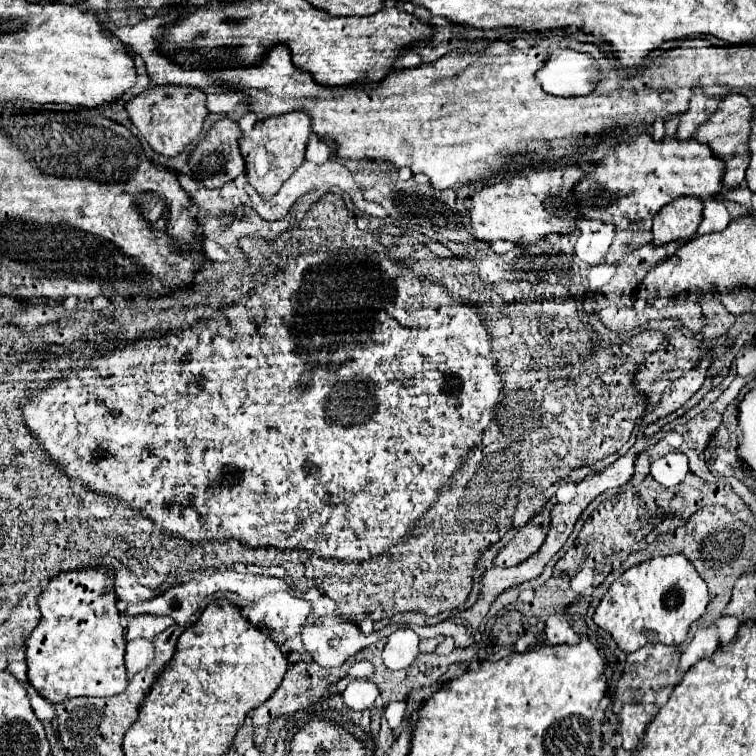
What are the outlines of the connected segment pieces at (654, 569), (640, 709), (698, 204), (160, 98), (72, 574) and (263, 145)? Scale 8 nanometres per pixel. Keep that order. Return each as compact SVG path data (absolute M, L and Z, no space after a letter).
M685 555L653 557L641 565L627 569L597 605L593 621L605 629L619 649L633 653L647 643L663 643L667 647L679 647L689 631L689 625L697 621L709 603L705 581Z
M631 703L617 713L617 721L619 721L617 733L623 737L623 749L637 751L641 747L643 733L651 723L651 719L653 719L653 705Z
M681 197L665 205L659 215L653 217L653 243L665 245L677 239L693 239L703 217L703 201L693 197Z
M177 85L147 89L135 99L131 99L125 105L125 109L129 113L129 119L135 123L135 127L151 145L151 149L165 157L175 157L183 153L187 145L195 143L203 131L203 121L209 115L207 97L201 89L177 87Z
M79 569L55 575L41 593L41 621L27 639L29 683L51 703L71 697L113 697L125 691L125 641L115 607L115 575L103 569Z
M293 111L259 121L249 137L239 139L239 147L245 159L245 175L265 201L269 201L281 189L281 185L293 175L293 171L305 161L305 147L309 135L311 135L309 115L305 115L303 111Z

